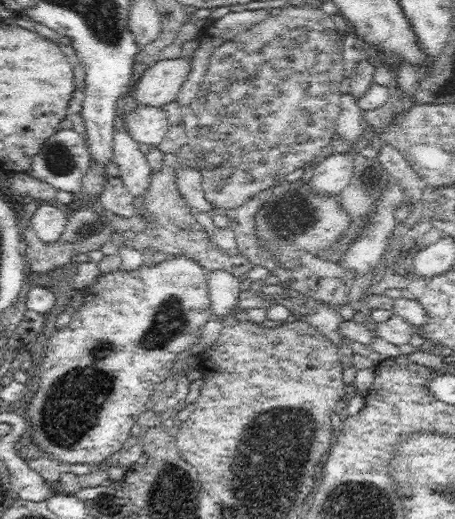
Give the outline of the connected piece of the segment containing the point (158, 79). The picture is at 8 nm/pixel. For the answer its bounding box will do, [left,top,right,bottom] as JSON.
[129,56,192,108]

